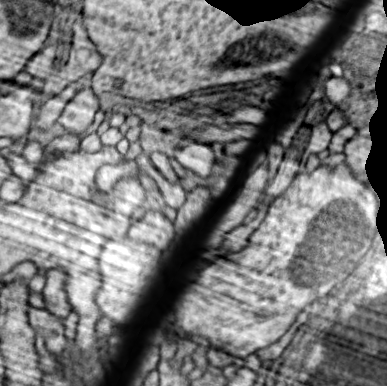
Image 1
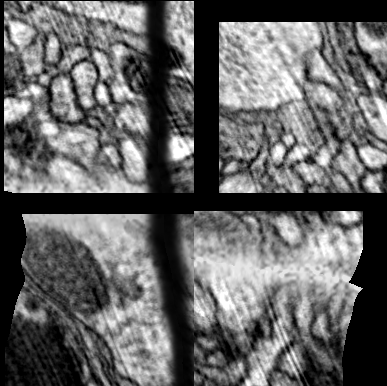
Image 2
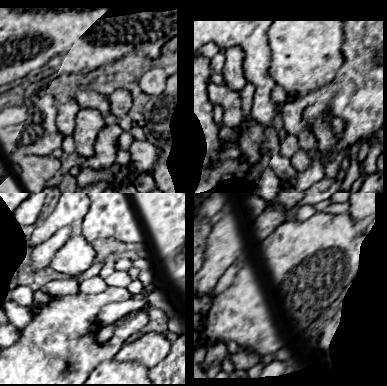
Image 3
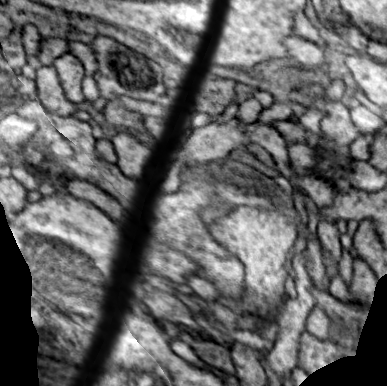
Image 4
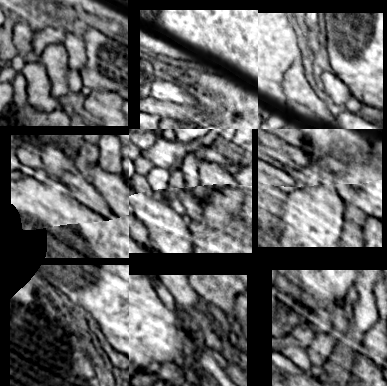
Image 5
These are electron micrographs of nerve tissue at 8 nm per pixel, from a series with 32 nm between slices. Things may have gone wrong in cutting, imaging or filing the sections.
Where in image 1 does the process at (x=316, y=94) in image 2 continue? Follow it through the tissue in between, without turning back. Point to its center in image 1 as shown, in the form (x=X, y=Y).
(x=47, y=114)

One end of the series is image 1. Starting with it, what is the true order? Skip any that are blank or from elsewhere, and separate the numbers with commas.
1, 3, 5, 2, 4

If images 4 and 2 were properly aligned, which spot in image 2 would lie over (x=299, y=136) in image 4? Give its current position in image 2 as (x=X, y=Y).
(x=315, y=175)

